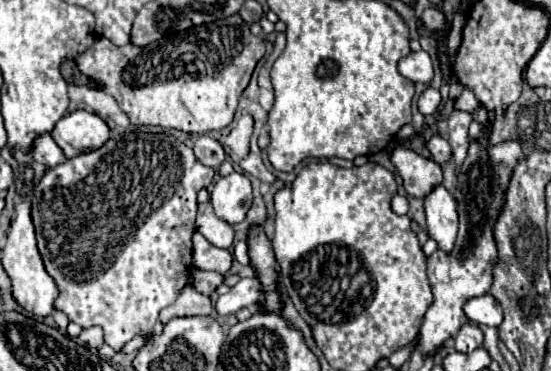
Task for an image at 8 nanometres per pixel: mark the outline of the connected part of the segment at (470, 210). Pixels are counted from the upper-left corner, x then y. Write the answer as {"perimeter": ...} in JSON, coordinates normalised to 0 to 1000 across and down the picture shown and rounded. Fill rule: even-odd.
{"perimeter":[[[868,372],[853,377],[849,415],[828,469],[824,496],[828,501],[824,539],[831,550],[831,582],[835,582],[835,615],[824,668],[813,685],[806,674],[791,674],[777,695],[777,755],[784,771],[788,814],[777,830],[777,846],[770,852],[770,868],[762,879],[755,927],[762,949],[780,954],[791,933],[809,922],[813,911],[824,911],[835,879],[849,863],[838,836],[842,819],[853,803],[875,798],[889,782],[897,755],[897,712],[904,706],[897,604],[915,561],[929,464],[947,431],[955,431],[955,410],[933,372],[911,377],[907,388],[897,394]]]}

